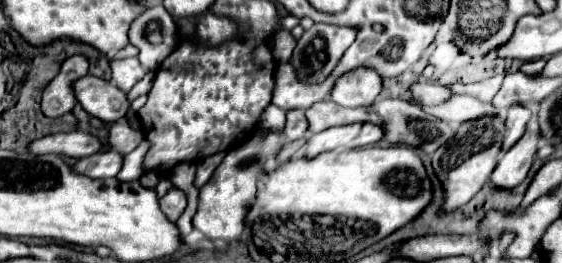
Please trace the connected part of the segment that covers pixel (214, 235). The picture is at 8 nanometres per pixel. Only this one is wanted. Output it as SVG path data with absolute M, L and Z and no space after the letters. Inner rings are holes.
M255 132L245 144L235 150L229 150L219 168L213 172L211 180L201 188L199 208L193 216L193 226L201 230L207 238L217 240L223 238L227 242L239 240L241 230L245 226L245 216L249 212L249 204L253 204L257 194L257 182L265 174L265 162L271 156L277 156L285 146L285 132Z

